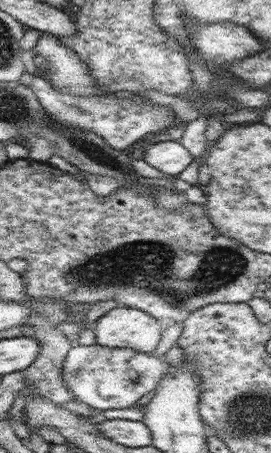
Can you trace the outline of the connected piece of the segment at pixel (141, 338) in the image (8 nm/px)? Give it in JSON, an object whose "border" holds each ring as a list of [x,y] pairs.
{"border":[[[118,306],[101,315],[94,323],[98,344],[154,353],[161,340],[158,320],[141,309]]]}

